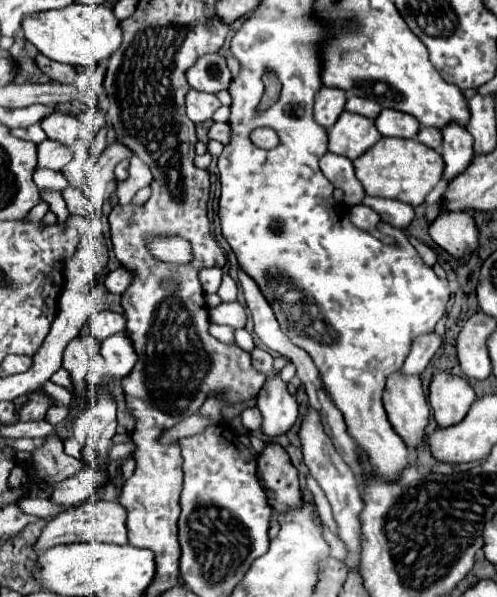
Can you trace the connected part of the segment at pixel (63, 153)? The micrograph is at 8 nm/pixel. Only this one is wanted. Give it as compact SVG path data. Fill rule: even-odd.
M45 140L39 144L39 168L51 168L51 170L63 170L71 162L71 154L65 146L55 144L53 140Z

